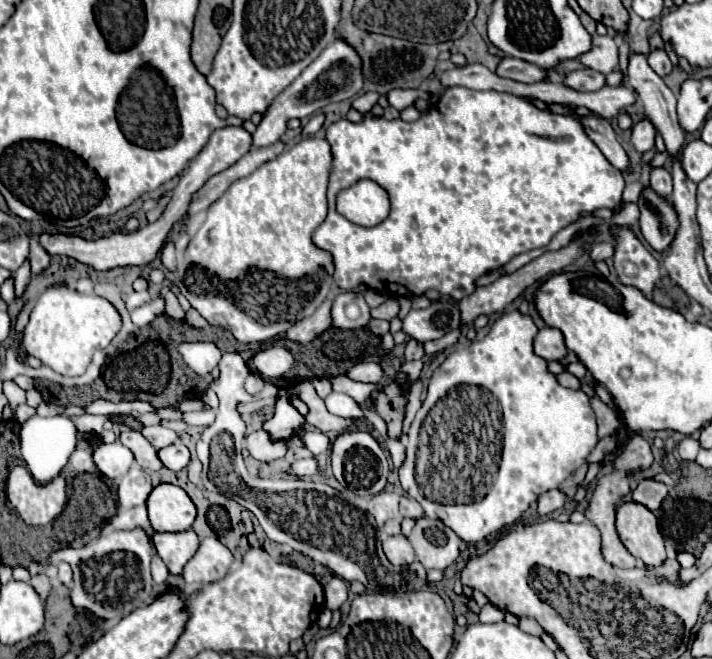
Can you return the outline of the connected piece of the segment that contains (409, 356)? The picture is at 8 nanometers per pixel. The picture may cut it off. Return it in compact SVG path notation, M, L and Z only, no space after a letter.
M410 338L410 340L408 340L408 344L406 344L406 360L420 360L420 358L422 358L422 354L424 354L422 344Z

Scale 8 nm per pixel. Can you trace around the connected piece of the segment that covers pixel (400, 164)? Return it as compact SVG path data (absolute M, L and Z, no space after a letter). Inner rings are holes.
M452 86L452 88L446 88L442 92L440 100L436 102L436 106L430 106L416 122L404 122L400 118L386 120L384 116L380 116L380 118L364 116L362 122L338 120L332 126L328 126L326 140L332 148L332 170L330 170L330 180L328 180L328 216L316 228L316 232L312 236L312 242L316 244L316 248L332 254L334 268L336 268L334 280L336 280L338 288L342 288L342 290L358 290L362 284L366 284L368 288L372 288L380 294L384 292L386 296L392 296L392 298L400 298L400 296L414 298L414 296L422 296L426 290L434 288L440 294L446 294L454 300L462 300L464 296L468 296L476 290L476 280L482 274L486 274L490 270L496 270L496 268L502 268L506 262L510 262L518 254L524 254L524 252L534 250L534 248L548 246L548 242L552 240L552 236L556 232L560 232L562 228L576 222L582 214L590 214L590 212L600 210L600 208L614 208L622 200L622 190L624 190L622 172L616 170L606 160L606 156L600 152L600 148L588 138L588 134L584 132L584 128L580 124L580 118L576 114L544 112L544 110L538 110L534 104L530 104L522 98L516 98L512 94L494 92L494 90L478 92L478 90L470 90L470 88L462 88L462 86ZM362 178L380 182L380 186L384 186L384 190L388 192L390 202L392 202L392 210L390 210L388 218L382 220L374 228L364 228L364 226L352 224L350 220L340 216L334 208L334 194L340 188L348 188Z

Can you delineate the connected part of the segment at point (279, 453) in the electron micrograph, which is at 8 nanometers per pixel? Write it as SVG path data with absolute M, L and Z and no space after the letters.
M256 430L250 432L244 440L246 450L250 452L250 456L254 456L260 462L272 462L272 460L280 460L286 456L290 444L286 440L272 440L268 436L268 432L264 430Z

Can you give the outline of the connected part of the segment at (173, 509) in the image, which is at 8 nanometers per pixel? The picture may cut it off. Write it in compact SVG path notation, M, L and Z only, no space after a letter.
M160 484L148 498L148 516L156 532L184 532L196 520L196 506L182 488Z

